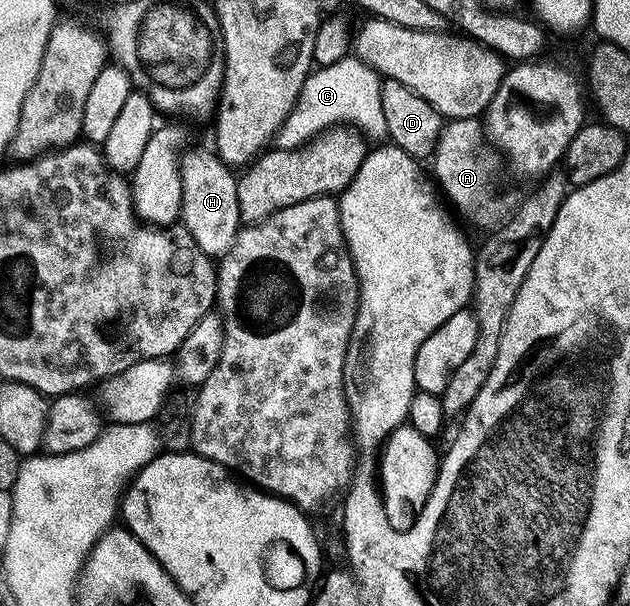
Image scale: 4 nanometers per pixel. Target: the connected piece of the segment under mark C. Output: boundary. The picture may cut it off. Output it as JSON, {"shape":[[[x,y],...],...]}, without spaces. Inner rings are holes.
{"shape":[[[347,57],[327,67],[318,67],[317,69],[311,70],[310,76],[304,81],[302,91],[298,95],[298,100],[292,109],[292,113],[288,113],[284,125],[278,130],[276,136],[277,146],[283,150],[302,147],[306,143],[309,143],[321,131],[327,131],[329,127],[339,125],[349,125],[351,128],[357,129],[367,136],[385,136],[384,109],[380,109],[381,88],[382,79],[378,72],[357,57]]]}

